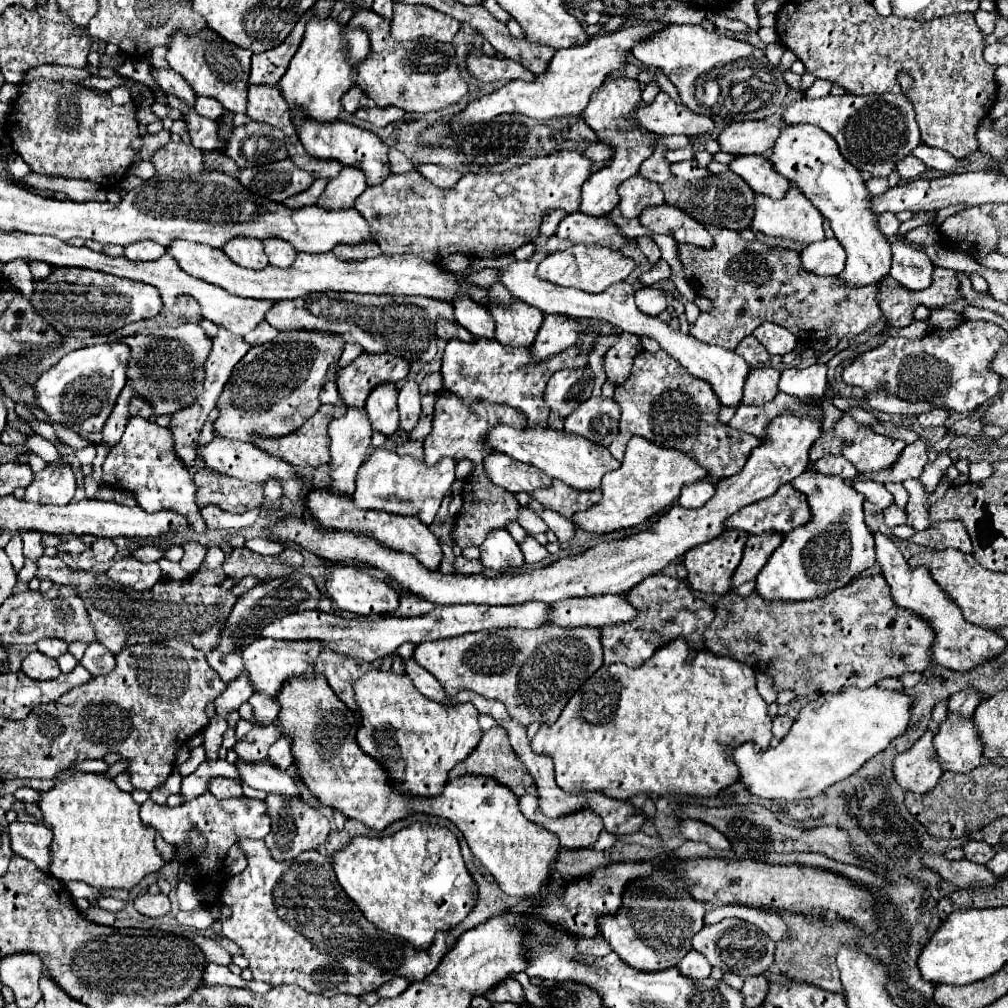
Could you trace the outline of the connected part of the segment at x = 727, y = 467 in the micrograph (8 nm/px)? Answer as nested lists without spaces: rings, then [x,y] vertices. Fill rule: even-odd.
[[[659,349],[657,353],[641,351],[635,357],[633,371],[627,381],[615,387],[613,399],[621,407],[621,431],[619,437],[609,445],[609,451],[617,461],[623,459],[627,441],[637,433],[639,437],[659,447],[689,453],[703,469],[707,469],[709,477],[721,481],[729,475],[739,473],[749,453],[755,447],[763,445],[763,439],[751,437],[749,433],[731,429],[727,423],[721,423],[721,401],[715,397],[711,385],[689,375],[689,371],[663,349]]]

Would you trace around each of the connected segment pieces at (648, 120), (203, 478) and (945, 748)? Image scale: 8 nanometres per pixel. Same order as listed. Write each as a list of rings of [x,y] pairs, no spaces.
[[[659,93],[653,103],[641,101],[633,113],[635,123],[655,135],[707,135],[713,131],[713,121],[697,115],[685,105],[671,101],[667,93]]]
[[[203,467],[195,473],[195,485],[199,509],[207,505],[215,505],[231,513],[245,513],[259,505],[263,511],[279,509],[279,501],[263,503],[263,483],[245,483],[237,477],[227,477]]]
[[[947,713],[947,719],[941,721],[933,743],[945,771],[969,773],[981,765],[983,741],[979,741],[979,733],[975,733],[973,719]]]

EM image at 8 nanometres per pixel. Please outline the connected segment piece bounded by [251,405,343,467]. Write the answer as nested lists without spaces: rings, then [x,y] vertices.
[[[321,405],[321,409],[295,433],[287,437],[251,437],[253,443],[267,453],[293,463],[319,467],[329,461],[329,435],[327,425],[333,417],[343,415],[343,409],[337,405]]]

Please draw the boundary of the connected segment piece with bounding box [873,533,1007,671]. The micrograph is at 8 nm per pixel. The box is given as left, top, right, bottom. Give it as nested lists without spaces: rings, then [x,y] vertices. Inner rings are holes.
[[[873,533],[873,537],[877,551],[877,565],[881,567],[881,575],[891,587],[893,601],[905,609],[911,609],[919,617],[931,621],[931,627],[935,629],[933,663],[953,671],[967,671],[987,659],[993,659],[1005,649],[1007,641],[997,631],[983,629],[981,625],[971,625],[969,621],[963,619],[961,609],[955,607],[955,601],[949,601],[947,593],[943,593],[939,585],[935,585],[935,579],[927,573],[927,567],[911,567],[907,559],[901,555],[899,547],[887,535]]]

